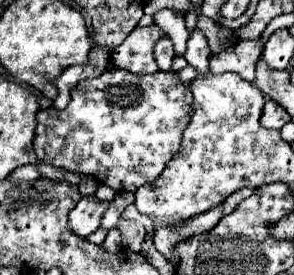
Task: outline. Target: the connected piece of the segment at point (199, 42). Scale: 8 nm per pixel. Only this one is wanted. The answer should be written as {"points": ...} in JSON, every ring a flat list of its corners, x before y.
{"points":[[194,29,190,39,188,39,188,47,186,47,184,59,198,71,198,77,206,77,206,73,210,73,210,67,208,67,210,55,212,53,210,53,210,47,208,47,208,41,206,41,204,33]]}

